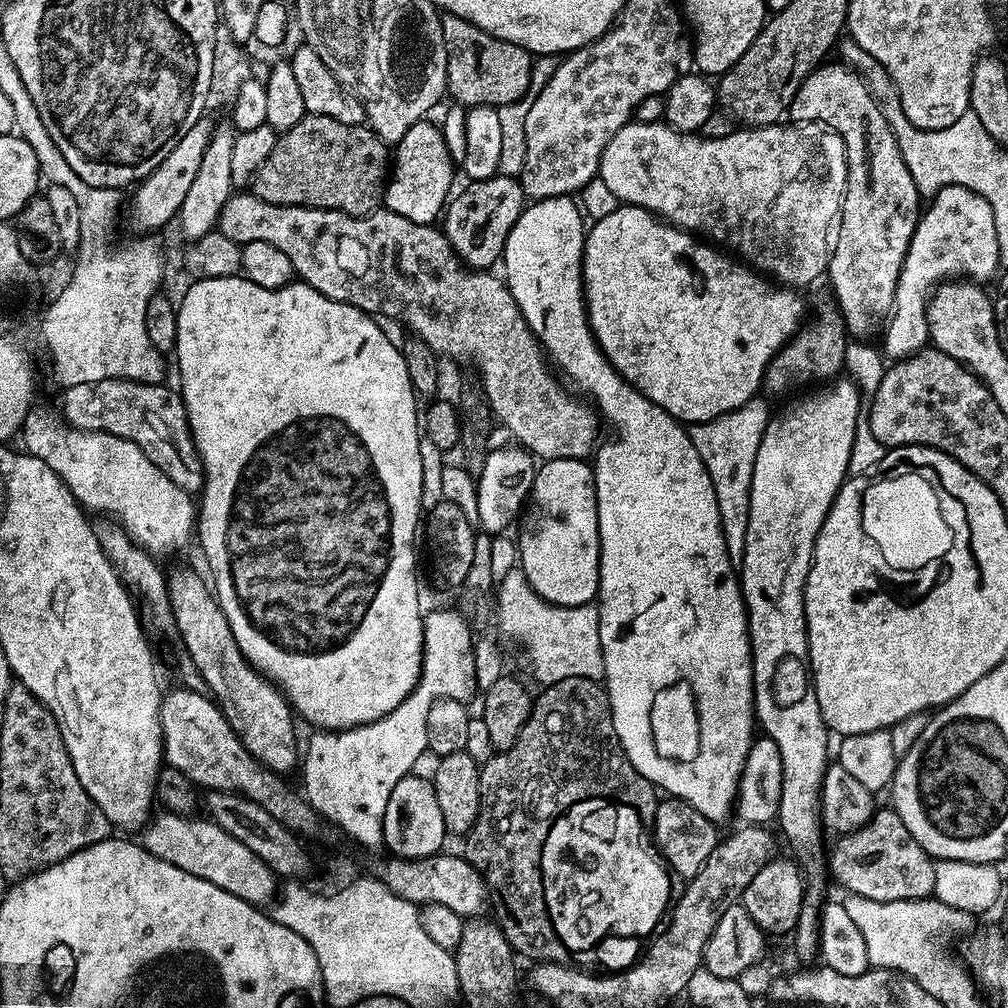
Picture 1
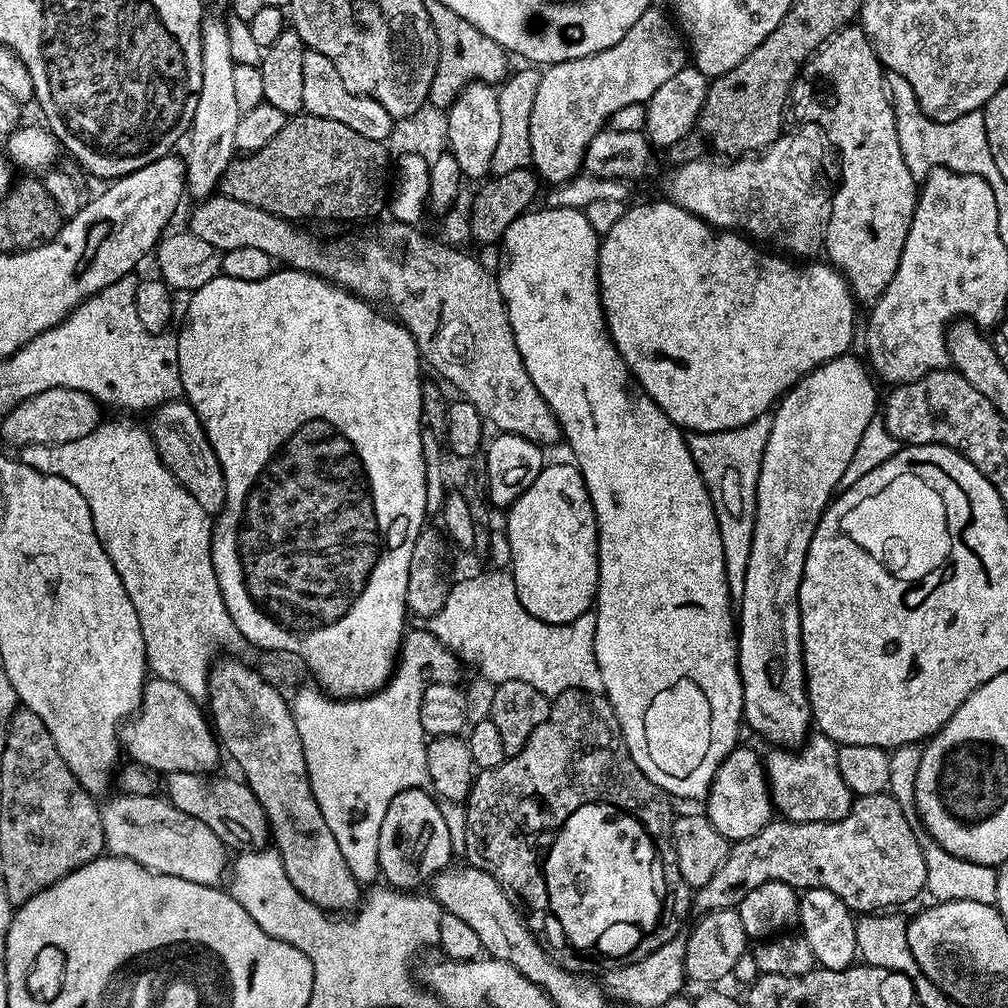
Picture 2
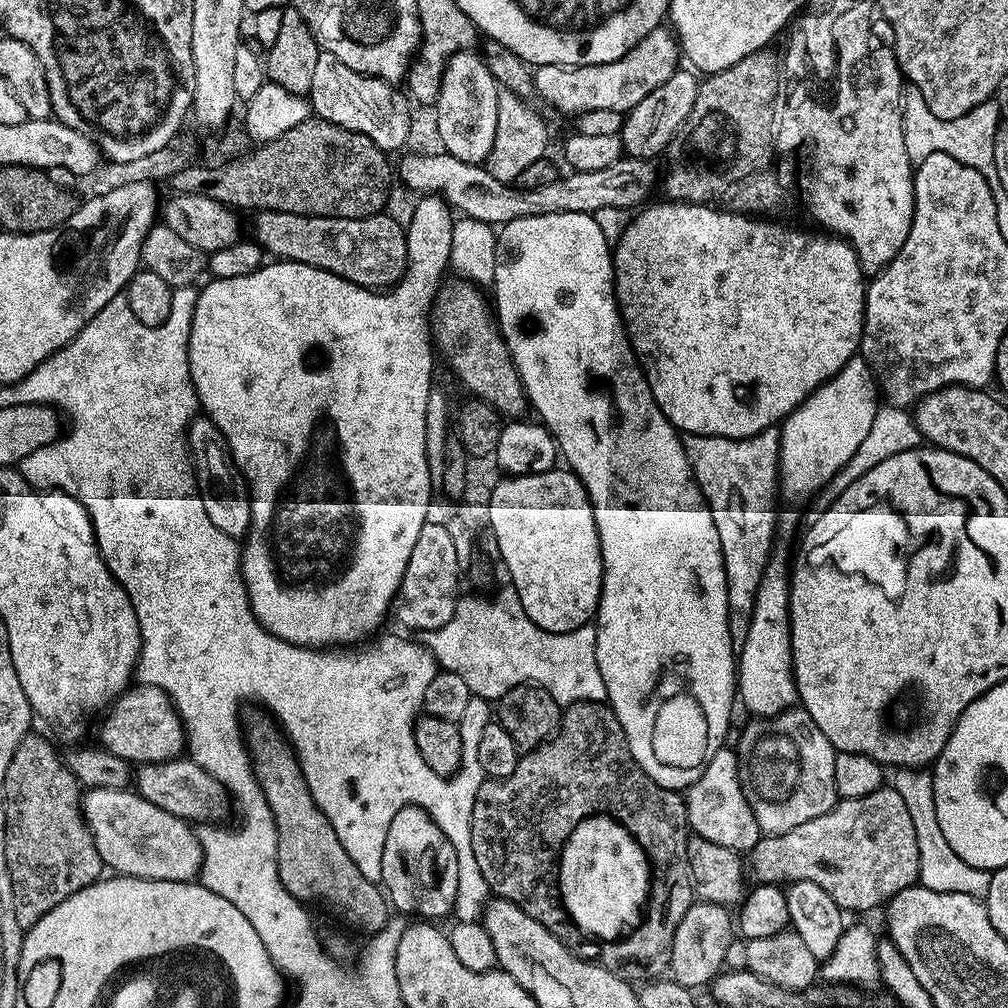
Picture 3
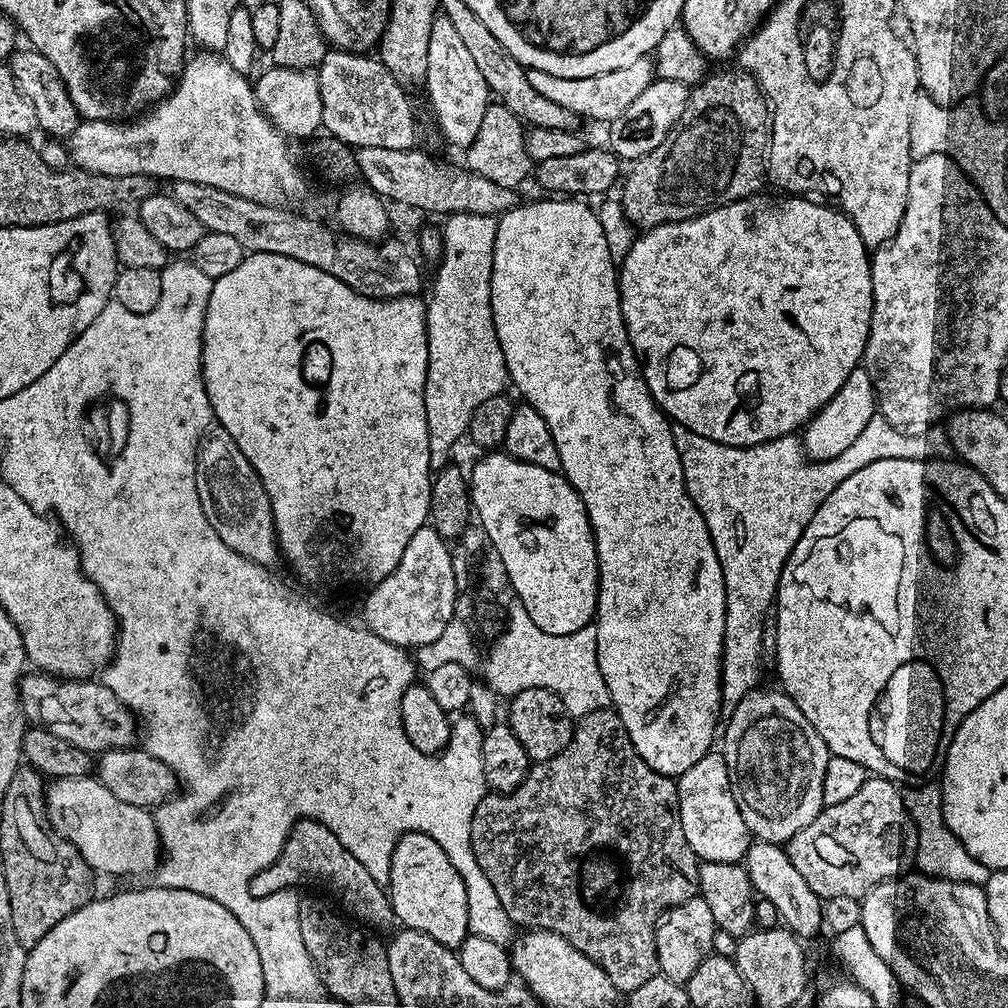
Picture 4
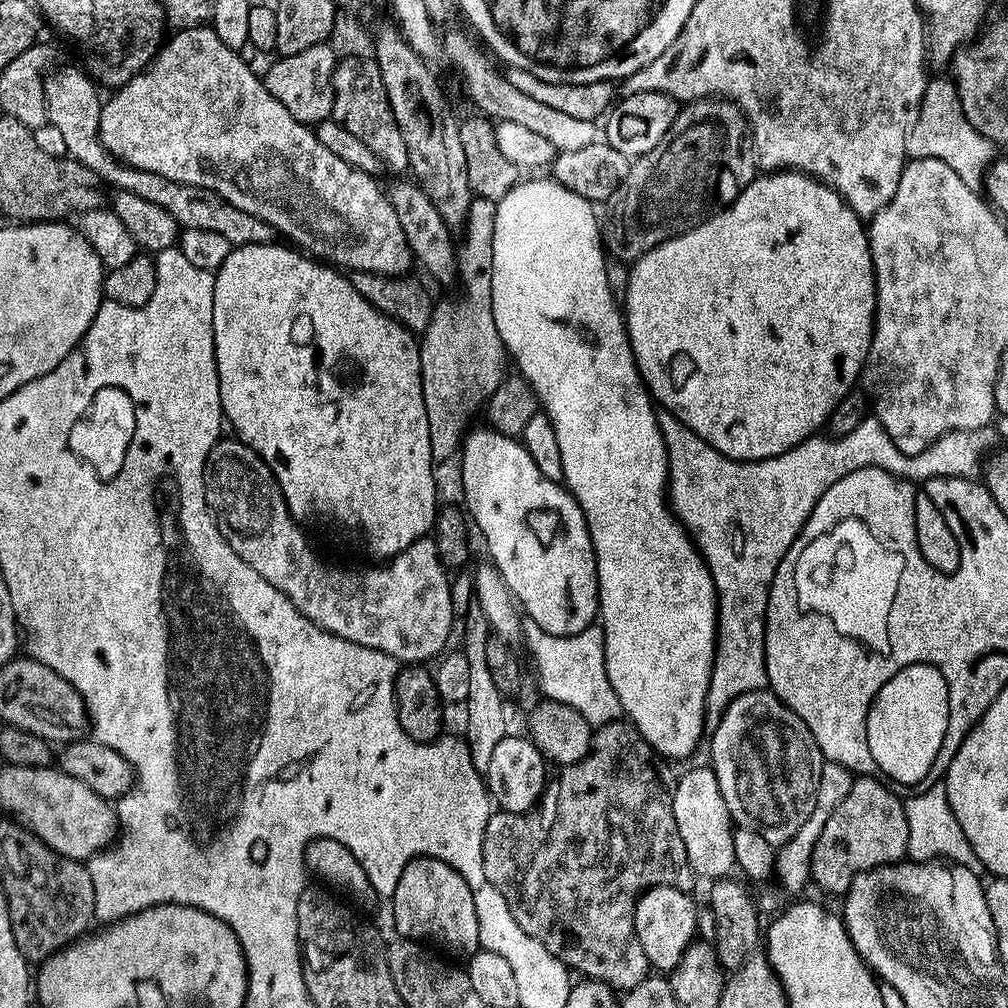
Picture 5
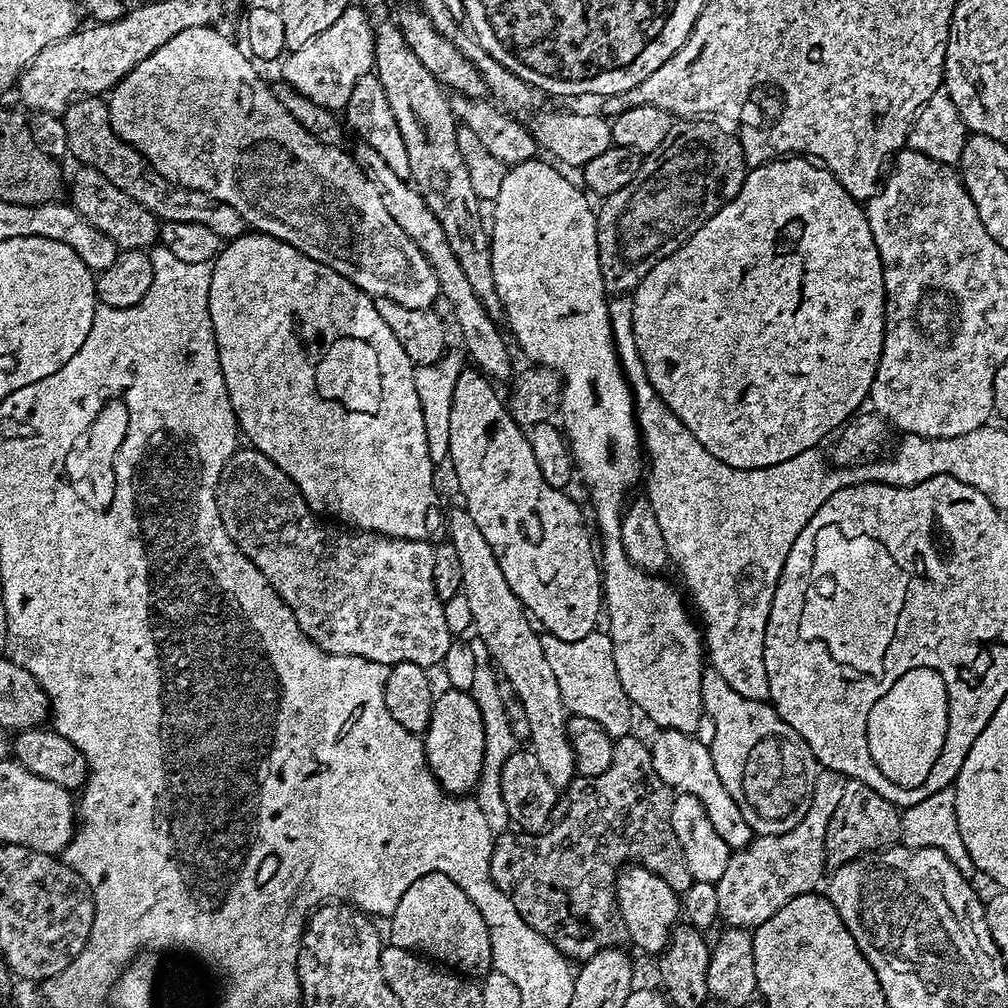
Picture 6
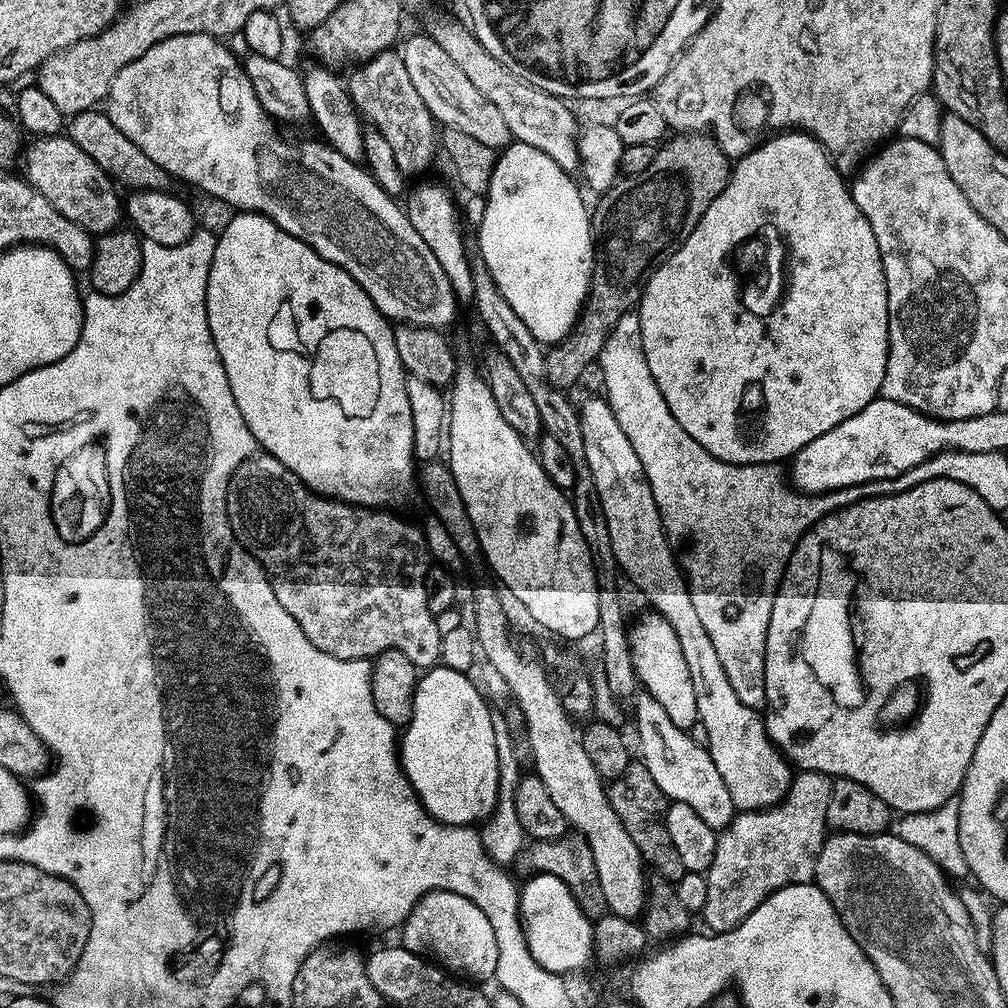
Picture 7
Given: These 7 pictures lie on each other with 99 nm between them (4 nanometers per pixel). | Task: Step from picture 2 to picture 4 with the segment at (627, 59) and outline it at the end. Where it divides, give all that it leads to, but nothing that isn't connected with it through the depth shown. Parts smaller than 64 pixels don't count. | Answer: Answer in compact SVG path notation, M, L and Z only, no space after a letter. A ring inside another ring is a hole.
M647 56L638 58L619 70L610 70L610 74L594 74L594 78L554 78L554 74L546 74L546 70L528 69L530 86L542 94L542 98L550 98L550 102L558 102L558 106L566 106L573 117L589 116L592 120L616 117L637 98L654 79L654 64Z

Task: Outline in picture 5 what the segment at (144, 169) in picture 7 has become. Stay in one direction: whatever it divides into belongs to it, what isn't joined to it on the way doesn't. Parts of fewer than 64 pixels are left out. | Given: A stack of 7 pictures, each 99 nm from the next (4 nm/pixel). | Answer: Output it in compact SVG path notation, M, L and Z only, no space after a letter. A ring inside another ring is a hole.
M56 66L45 75L44 97L46 98L46 110L52 108L52 117L48 123L56 120L55 124L60 124L59 133L63 135L63 141L68 140L66 146L67 155L71 159L77 160L82 166L86 166L105 185L113 184L116 192L129 192L132 188L162 188L162 174L154 174L150 170L138 170L134 166L125 164L114 154L106 150L100 141L100 109L102 107L101 89L95 80L88 75L83 67L76 66L73 72L67 72L64 66Z

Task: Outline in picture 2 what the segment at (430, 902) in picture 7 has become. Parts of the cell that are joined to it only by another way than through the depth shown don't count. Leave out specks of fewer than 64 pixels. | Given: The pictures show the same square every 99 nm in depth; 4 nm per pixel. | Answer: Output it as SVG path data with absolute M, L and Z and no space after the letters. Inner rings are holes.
M407 788L398 794L386 806L386 818L382 818L382 830L378 834L378 862L380 863L380 876L383 877L393 889L420 890L429 883L432 877L444 871L453 863L452 839L450 830L446 826L443 807L438 803L437 797L424 788Z

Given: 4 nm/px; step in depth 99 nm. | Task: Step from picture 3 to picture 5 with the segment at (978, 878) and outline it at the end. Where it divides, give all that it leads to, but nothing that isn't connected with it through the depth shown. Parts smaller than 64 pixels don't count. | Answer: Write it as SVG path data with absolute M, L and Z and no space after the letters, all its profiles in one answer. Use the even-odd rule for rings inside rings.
M943 783L930 786L930 790L909 795L904 800L906 810L906 826L910 830L908 839L908 860L946 860L953 864L966 866L975 876L983 877L986 869L974 854L974 846L966 842L966 834L962 834L962 826L958 826L958 818L954 818L954 810L950 810L948 795Z

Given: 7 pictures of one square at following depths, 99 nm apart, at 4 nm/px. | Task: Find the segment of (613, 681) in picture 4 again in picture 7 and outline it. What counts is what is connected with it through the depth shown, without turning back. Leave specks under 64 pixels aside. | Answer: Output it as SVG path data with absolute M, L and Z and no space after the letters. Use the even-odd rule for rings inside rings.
M513 142L503 149L496 157L496 165L492 171L492 177L488 183L486 201L488 205L484 208L484 217L480 220L480 256L479 259L488 269L493 278L493 282L498 290L505 296L506 301L513 307L518 318L522 318L530 332L544 346L553 346L565 340L570 332L575 328L580 319L581 311L588 298L588 286L592 283L592 262L594 259L594 224L588 221L588 208L584 205L584 200L580 197L580 192L576 189L573 177L569 173L562 171L558 162L542 150L534 150L534 146L526 146L519 142ZM655 610L648 613L630 628L632 645L632 661L636 671L636 679L643 691L662 702L662 710L674 722L674 726L692 730L698 724L698 702L694 696L694 682L690 680L690 670L686 667L686 657L682 654L682 646L678 643L678 634L674 634L674 626L666 622Z

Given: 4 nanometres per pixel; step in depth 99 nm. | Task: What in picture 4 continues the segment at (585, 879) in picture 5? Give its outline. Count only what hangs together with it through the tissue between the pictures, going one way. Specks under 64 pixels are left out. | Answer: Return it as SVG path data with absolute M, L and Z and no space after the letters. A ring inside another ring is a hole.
M611 707L594 710L590 714L579 717L572 729L572 737L562 750L562 754L554 754L554 758L533 763L529 767L526 778L512 792L493 791L482 798L478 810L472 819L472 849L478 866L482 866L482 874L490 878L490 886L498 893L498 902L502 902L502 910L511 918L513 925L521 929L540 929L561 935L586 956L597 963L606 972L610 982L621 994L630 994L650 982L659 973L658 954L656 953L656 926L661 916L674 906L694 898L700 887L700 864L694 850L690 850L690 842L686 842L686 830L682 830L680 803L676 780L654 771L634 750L630 742L630 734L626 734L626 726L622 726L622 718Z

